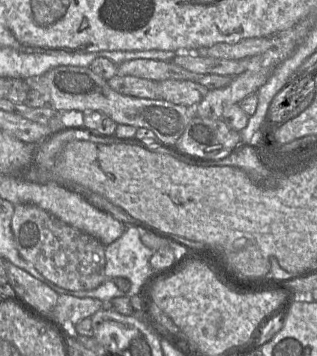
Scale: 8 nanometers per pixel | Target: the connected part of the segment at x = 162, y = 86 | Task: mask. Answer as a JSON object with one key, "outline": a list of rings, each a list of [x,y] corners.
{"outline":[[[167,79],[156,82],[161,99],[189,108],[194,108],[209,91],[205,86],[189,80]]]}

